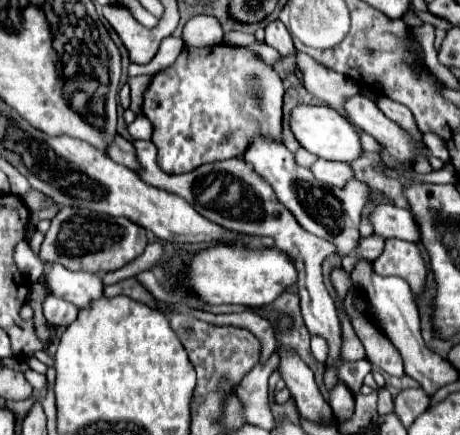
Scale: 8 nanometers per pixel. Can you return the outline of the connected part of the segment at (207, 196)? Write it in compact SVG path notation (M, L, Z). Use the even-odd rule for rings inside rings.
M132 141L136 149L136 159L140 165L140 177L142 181L150 183L152 187L166 189L174 195L180 195L186 199L202 217L210 219L212 223L218 223L220 227L236 233L246 233L246 235L270 235L276 241L276 247L280 251L286 251L296 263L298 263L298 291L300 291L300 307L302 315L306 321L306 327L312 335L320 335L328 343L328 361L326 369L330 365L336 365L338 379L344 383L350 383L350 387L356 391L362 387L362 379L372 371L370 363L366 359L360 361L344 361L342 359L342 327L340 319L336 313L336 305L332 297L328 295L324 283L322 283L322 261L324 257L336 253L332 243L326 243L324 239L310 235L304 231L298 221L282 207L272 191L272 187L242 159L224 159L224 161L212 161L206 165L196 167L190 173L182 175L166 175L164 171L158 169L156 165L156 147L152 141Z

